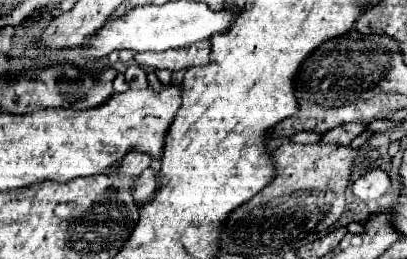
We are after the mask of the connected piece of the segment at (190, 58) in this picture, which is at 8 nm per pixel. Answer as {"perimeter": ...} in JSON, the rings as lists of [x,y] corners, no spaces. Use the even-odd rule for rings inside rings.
{"perimeter":[[[205,40],[195,43],[195,47],[183,47],[183,51],[161,51],[161,53],[137,53],[135,59],[139,65],[153,67],[153,69],[169,69],[181,71],[189,67],[203,67],[209,65],[211,59],[211,41]]]}

